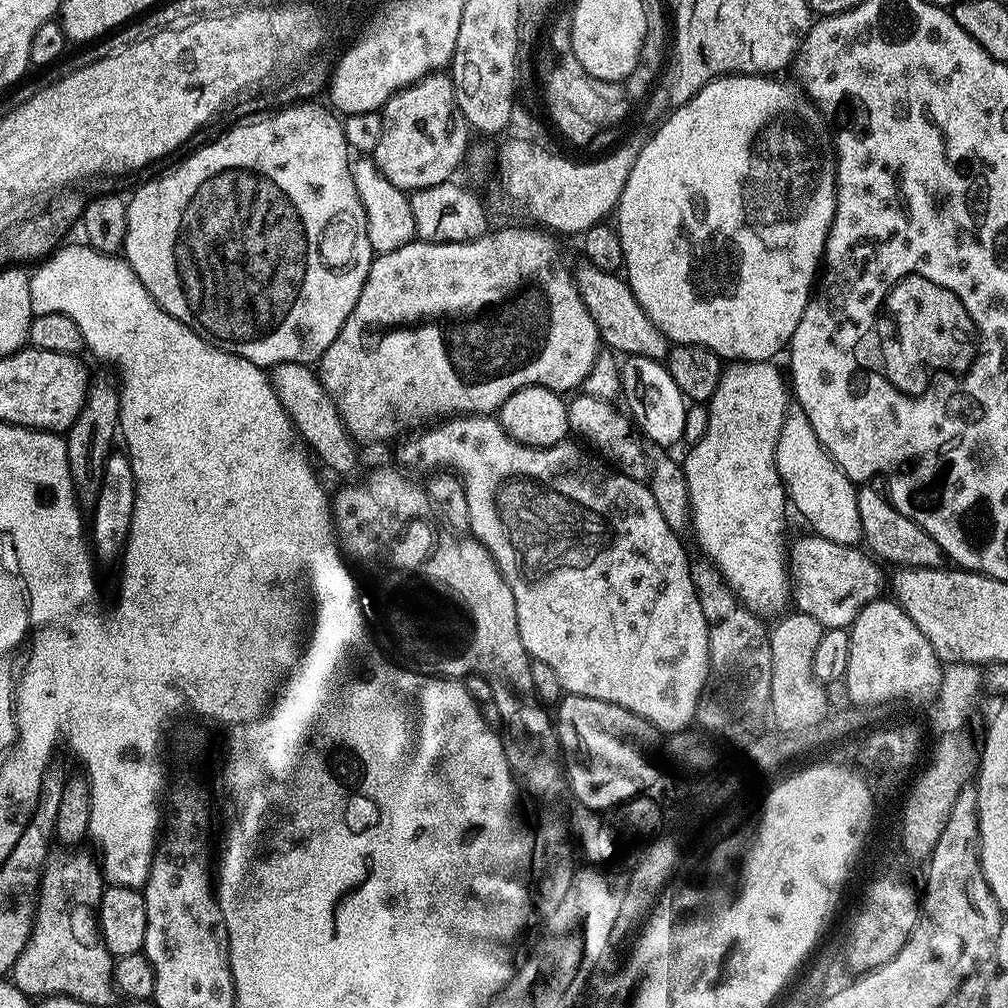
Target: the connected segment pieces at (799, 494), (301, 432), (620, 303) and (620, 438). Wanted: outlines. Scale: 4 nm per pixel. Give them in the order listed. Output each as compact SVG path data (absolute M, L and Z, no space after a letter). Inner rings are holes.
M799 406L789 407L782 422L782 434L776 443L776 469L781 480L788 483L789 497L800 500L800 512L812 523L811 531L839 544L859 545L862 540L862 518L858 518L858 491L854 481L832 461L832 455L818 442L810 418ZM805 480L808 484L796 484Z
M282 362L272 365L270 379L274 386L274 394L278 394L278 402L282 402L286 414L292 419L293 429L298 433L299 439L309 449L312 447L316 451L317 458L326 467L333 468L336 472L354 471L357 445L346 431L344 417L324 389L324 383L320 381L319 375L307 364Z
M580 262L574 268L574 279L586 310L590 310L590 318L594 318L594 326L600 331L601 341L609 349L616 354L624 352L625 357L645 356L651 360L667 361L670 341L658 326L654 326L654 322L650 322L642 306L638 306L638 298L634 298L627 279L615 272L598 270L598 266L587 262Z
M583 394L573 395L571 399L567 401L569 429L573 433L577 432L581 436L579 439L589 449L599 453L615 471L641 482L647 481L650 461L641 437L634 431L633 421L623 411L620 413L613 401Z

